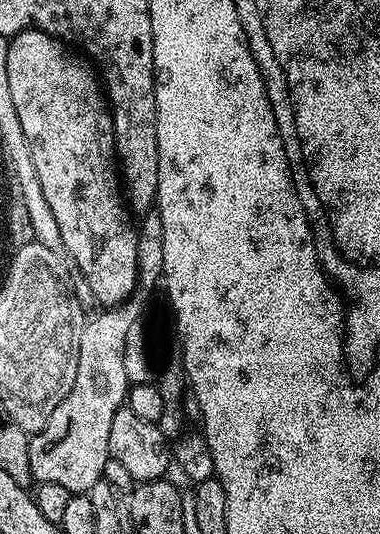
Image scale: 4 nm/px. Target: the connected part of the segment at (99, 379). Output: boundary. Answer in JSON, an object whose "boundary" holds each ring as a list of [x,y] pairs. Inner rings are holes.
{"boundary":[[[157,208],[141,214],[137,222],[136,263],[138,264],[138,287],[130,294],[129,301],[103,308],[87,320],[80,335],[80,363],[76,371],[76,383],[72,391],[52,411],[52,419],[44,423],[38,433],[30,437],[31,475],[38,483],[60,483],[68,487],[71,495],[89,494],[97,481],[103,480],[104,463],[111,460],[110,436],[112,419],[116,411],[128,401],[131,386],[128,375],[124,375],[124,351],[128,335],[143,316],[142,304],[150,297],[154,284],[159,284],[164,271],[164,223]]]}

